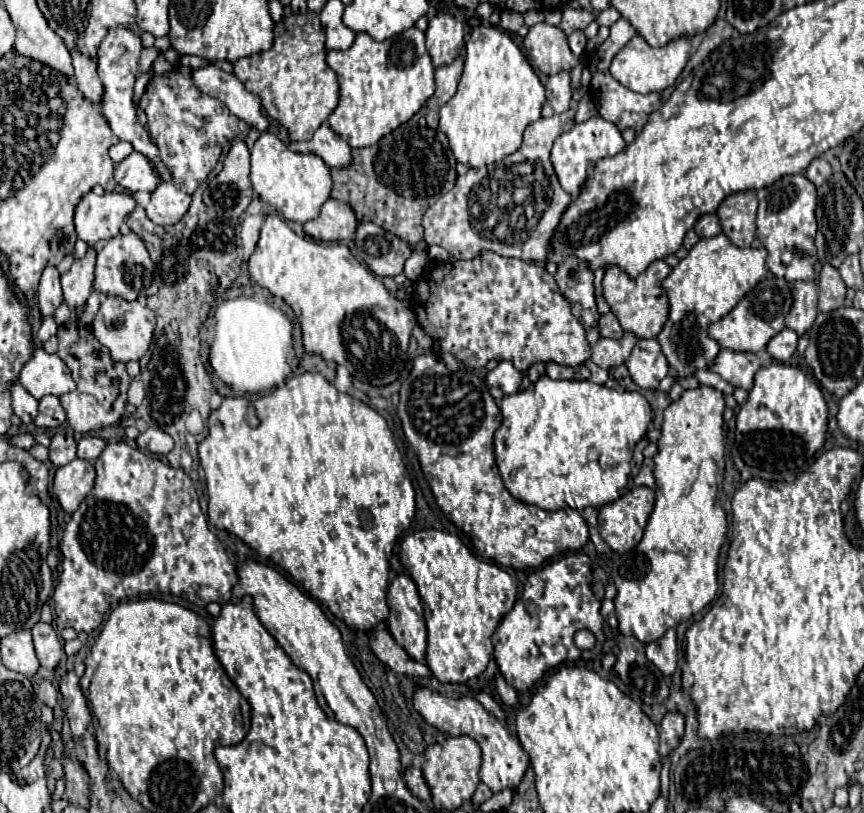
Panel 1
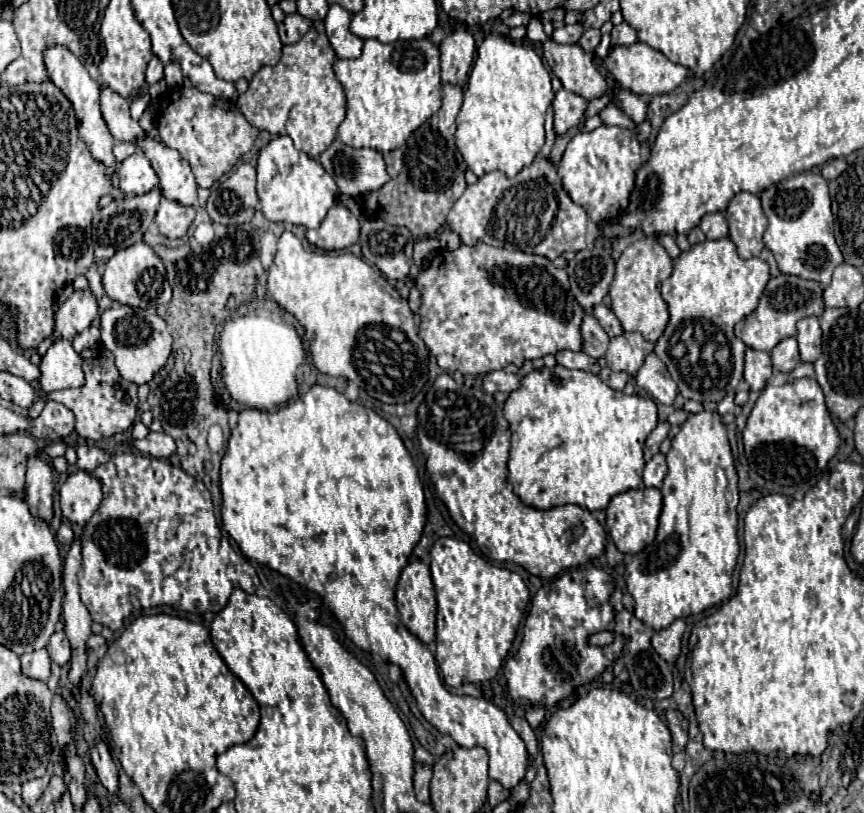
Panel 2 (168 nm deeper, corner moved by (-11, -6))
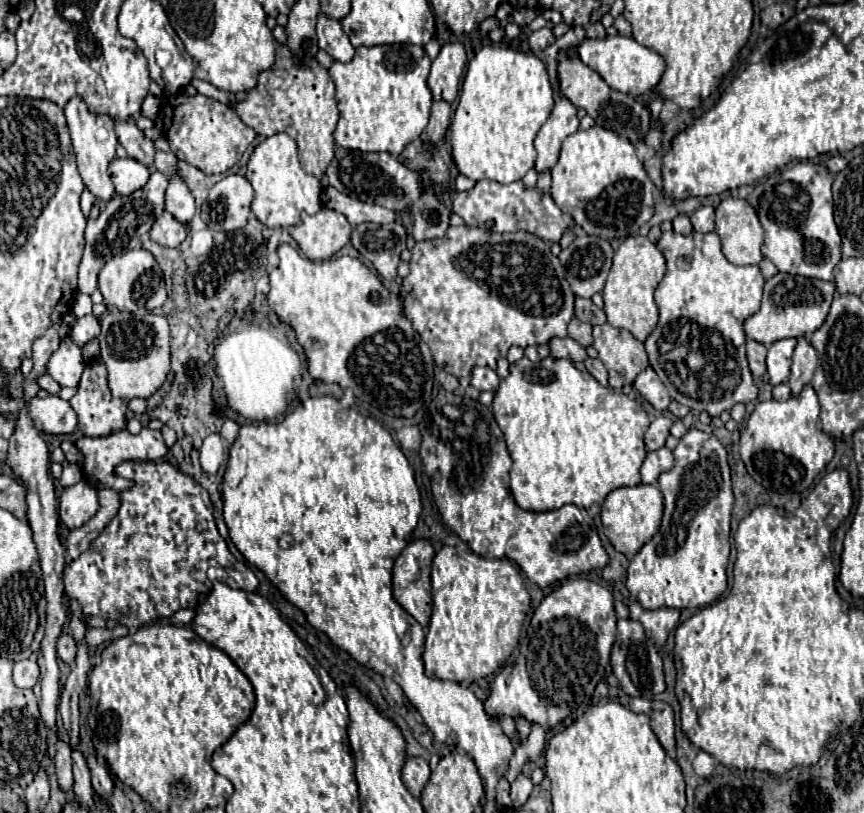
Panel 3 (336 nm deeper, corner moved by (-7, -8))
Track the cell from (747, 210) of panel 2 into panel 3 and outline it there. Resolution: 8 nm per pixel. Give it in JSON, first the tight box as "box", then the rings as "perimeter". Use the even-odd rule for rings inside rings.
{"box":[716,197,764,265],"perimeter":[[[726,197],[716,207],[716,229],[726,259],[734,265],[758,265],[764,229],[746,199]]]}

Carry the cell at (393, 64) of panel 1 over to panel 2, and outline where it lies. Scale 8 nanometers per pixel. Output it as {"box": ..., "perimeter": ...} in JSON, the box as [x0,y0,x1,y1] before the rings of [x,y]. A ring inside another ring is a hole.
{"box":[334,37,442,153],"perimeter":[[[428,37],[390,45],[378,39],[366,39],[362,55],[358,59],[338,59],[334,73],[348,99],[346,119],[338,127],[338,137],[356,149],[368,147],[388,153],[400,147],[442,105],[440,53]]]}

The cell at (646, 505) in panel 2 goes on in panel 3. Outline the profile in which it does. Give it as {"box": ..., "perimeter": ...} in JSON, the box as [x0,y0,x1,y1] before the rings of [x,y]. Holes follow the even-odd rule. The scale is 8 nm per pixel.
{"box":[602,485,664,559],"perimeter":[[[636,485],[636,487],[620,487],[608,493],[608,497],[602,503],[602,525],[604,525],[604,535],[610,539],[616,551],[624,553],[628,559],[632,559],[646,541],[650,541],[662,521],[662,511],[664,511],[664,501],[662,493],[656,485]]]}

